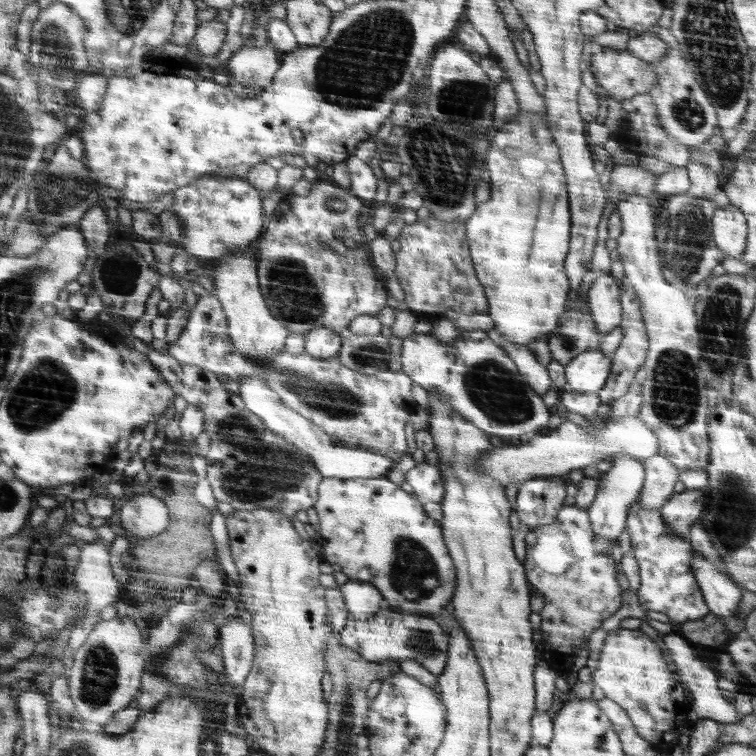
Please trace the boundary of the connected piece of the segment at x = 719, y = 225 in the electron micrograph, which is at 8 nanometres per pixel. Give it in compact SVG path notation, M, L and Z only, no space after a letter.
M732 203L717 206L712 215L712 236L723 258L740 259L748 244L748 219Z

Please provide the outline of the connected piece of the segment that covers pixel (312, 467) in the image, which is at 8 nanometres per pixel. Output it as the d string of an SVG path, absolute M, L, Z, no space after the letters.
M155 286L146 300L144 314L131 325L130 334L145 349L147 357L157 367L174 393L182 396L188 405L204 410L204 430L210 436L205 457L207 479L217 502L226 502L235 510L280 510L285 518L293 518L300 510L308 510L317 502L322 473L309 454L271 431L262 419L245 405L241 395L226 389L214 371L204 367L180 363L168 351L158 352L149 347L153 340L152 321L156 319L158 303L163 299L159 286Z

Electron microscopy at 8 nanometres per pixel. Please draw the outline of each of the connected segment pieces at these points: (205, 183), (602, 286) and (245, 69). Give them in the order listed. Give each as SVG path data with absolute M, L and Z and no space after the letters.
M206 175L197 181L174 191L174 204L170 209L176 211L178 219L184 223L184 238L179 248L194 255L200 263L213 262L213 266L226 257L226 253L236 249L246 249L250 242L262 236L262 206L260 194L247 180L240 178L221 178Z
M611 274L594 279L588 290L589 307L602 336L621 325L621 293L618 280Z
M268 40L262 48L244 45L225 66L230 67L234 81L244 86L260 86L264 90L273 84L282 57L283 53Z

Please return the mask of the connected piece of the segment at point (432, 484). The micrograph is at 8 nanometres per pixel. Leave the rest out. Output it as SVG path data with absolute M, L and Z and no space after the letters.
M423 462L408 470L405 482L414 490L414 496L439 503L445 497L445 477L441 467Z

